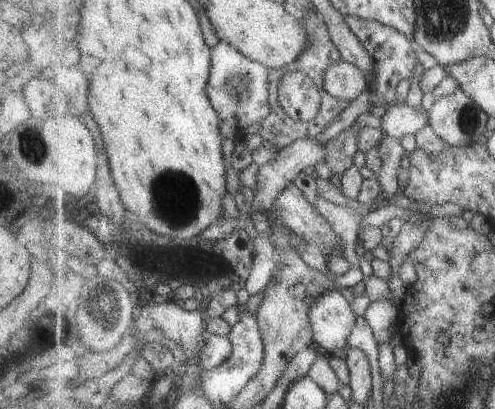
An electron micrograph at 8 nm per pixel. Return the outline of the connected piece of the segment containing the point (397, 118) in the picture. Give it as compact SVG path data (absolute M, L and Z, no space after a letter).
M406 103L391 107L382 118L382 130L396 138L417 135L421 129L431 124L429 110L422 108L419 111Z

